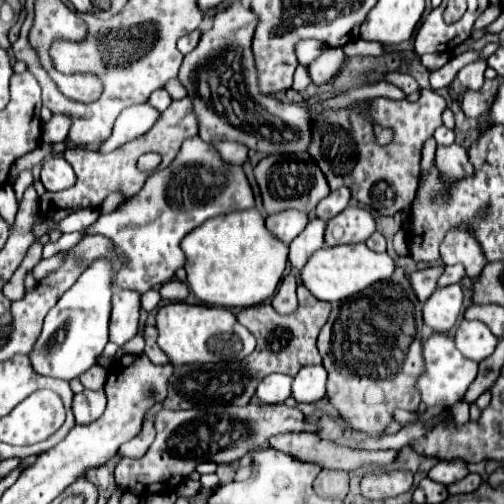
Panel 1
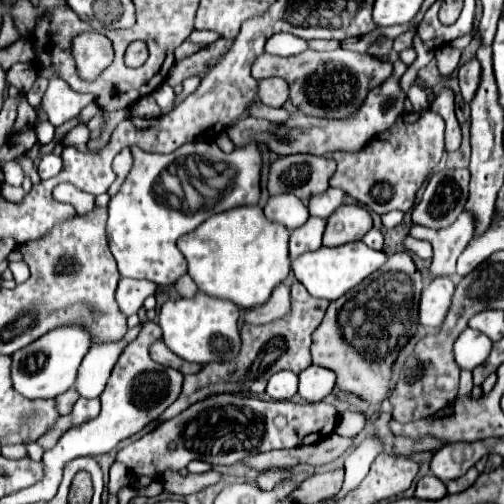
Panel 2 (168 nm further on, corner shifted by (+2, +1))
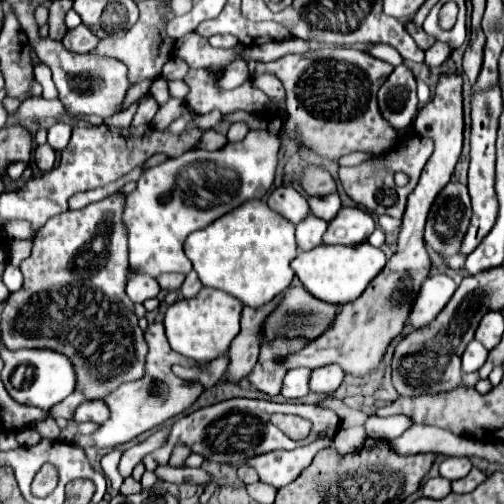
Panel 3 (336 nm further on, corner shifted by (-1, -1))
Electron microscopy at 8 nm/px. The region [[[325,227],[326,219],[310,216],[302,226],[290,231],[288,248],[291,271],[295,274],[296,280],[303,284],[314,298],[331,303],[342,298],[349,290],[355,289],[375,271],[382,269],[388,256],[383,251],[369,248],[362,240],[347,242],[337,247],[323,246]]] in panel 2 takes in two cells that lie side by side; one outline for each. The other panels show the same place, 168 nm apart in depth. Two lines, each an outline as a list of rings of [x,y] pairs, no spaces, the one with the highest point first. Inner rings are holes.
[[[310,216],[302,226],[290,231],[288,243],[290,261],[306,254],[306,252],[321,248],[325,227],[326,219]]]
[[[357,240],[337,247],[322,245],[318,250],[306,252],[290,261],[290,266],[296,280],[305,286],[311,296],[331,303],[342,298],[349,290],[355,289],[375,271],[382,269],[382,266],[387,263],[387,258],[385,252],[373,250],[362,240]]]

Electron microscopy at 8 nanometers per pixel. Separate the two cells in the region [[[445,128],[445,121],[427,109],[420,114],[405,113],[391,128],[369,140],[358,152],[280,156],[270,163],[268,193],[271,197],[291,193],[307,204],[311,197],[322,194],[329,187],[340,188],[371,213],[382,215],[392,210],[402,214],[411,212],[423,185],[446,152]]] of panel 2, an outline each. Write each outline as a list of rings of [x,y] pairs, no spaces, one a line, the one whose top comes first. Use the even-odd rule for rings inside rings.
[[[428,109],[420,114],[405,113],[391,128],[369,140],[358,152],[329,154],[336,163],[330,187],[340,188],[371,213],[382,215],[392,210],[402,214],[411,212],[423,185],[446,152],[445,128],[445,121]]]
[[[300,153],[280,156],[270,163],[267,189],[271,197],[291,193],[303,203],[330,187],[336,163],[329,155]]]

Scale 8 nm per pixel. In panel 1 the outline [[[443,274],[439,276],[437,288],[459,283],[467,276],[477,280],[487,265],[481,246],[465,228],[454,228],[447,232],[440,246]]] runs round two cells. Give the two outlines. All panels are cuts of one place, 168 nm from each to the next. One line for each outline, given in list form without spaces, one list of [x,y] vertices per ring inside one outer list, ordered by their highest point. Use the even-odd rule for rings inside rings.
[[[465,228],[447,232],[440,246],[441,265],[461,264],[467,277],[477,280],[487,265],[481,246]]]
[[[461,264],[444,266],[443,274],[439,276],[437,288],[459,283],[465,277],[464,268]]]

